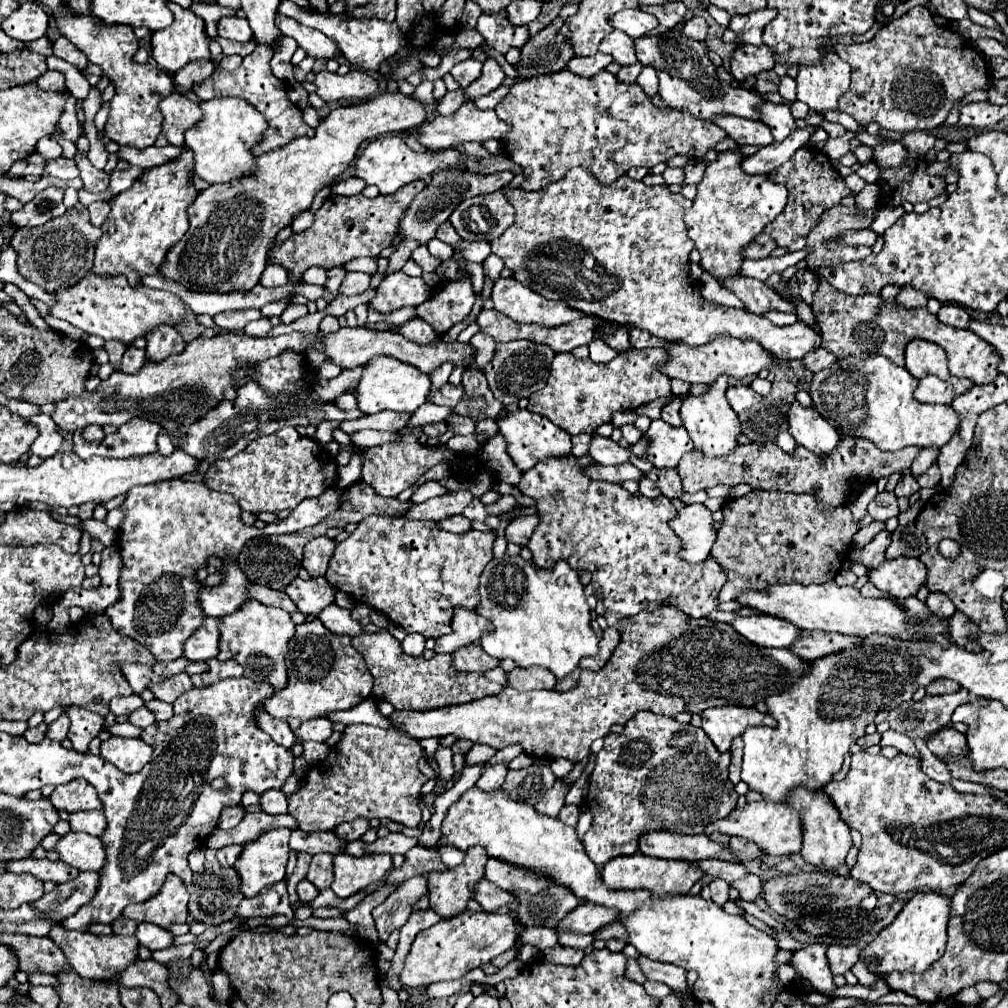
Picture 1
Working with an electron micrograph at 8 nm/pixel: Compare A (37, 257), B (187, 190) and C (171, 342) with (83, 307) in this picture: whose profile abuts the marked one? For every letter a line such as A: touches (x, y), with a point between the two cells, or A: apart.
A: touches (72, 284)
B: touches (116, 275)
C: touches (159, 325)

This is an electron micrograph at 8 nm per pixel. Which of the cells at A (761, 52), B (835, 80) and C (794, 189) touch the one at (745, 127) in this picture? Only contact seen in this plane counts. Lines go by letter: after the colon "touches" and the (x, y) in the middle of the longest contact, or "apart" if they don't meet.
A: apart
B: apart
C: apart

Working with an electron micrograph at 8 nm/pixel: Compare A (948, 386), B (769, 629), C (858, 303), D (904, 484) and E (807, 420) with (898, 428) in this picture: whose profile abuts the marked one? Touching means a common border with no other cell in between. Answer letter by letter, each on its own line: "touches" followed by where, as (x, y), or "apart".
A: touches (926, 402)
B: apart
C: touches (873, 356)
D: apart
E: touches (827, 421)

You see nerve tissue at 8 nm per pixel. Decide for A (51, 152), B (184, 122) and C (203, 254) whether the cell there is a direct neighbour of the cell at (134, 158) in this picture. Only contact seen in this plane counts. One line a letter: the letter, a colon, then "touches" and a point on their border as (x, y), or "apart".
A: apart
B: touches (175, 145)
C: apart

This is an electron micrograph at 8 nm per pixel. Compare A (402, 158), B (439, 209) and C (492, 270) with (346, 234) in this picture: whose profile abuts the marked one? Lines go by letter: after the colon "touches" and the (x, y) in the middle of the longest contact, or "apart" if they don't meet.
A: touches (403, 186)
B: touches (408, 206)
C: apart

